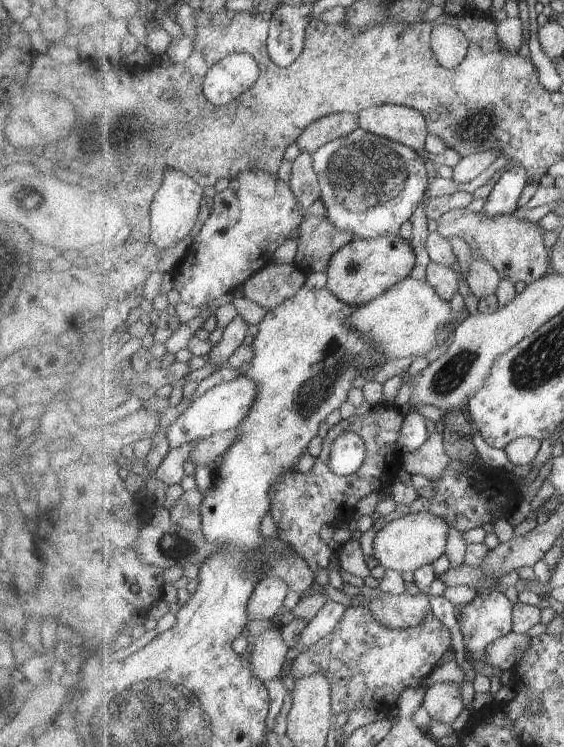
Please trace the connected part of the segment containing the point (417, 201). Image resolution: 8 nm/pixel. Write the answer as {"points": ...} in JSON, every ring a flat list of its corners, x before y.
{"points":[[361,127,328,142,312,156,329,222,339,230,353,232,357,238,399,235,401,226,415,214,428,193,429,176,423,155]]}

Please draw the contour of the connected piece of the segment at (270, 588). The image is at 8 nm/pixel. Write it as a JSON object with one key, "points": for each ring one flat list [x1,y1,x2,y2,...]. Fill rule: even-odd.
{"points":[[262,578,249,600,250,620,273,621,279,608,283,606,289,590,289,583,281,578]]}

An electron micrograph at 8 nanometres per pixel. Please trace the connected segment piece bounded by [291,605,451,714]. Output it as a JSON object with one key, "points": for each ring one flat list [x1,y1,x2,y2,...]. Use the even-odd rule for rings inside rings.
{"points":[[367,605,347,607,343,620,337,624,337,628,299,653,291,664,293,679,301,680,313,674,324,674,332,683,332,708,334,712,344,709,347,712,363,708,372,708,381,714,389,712,399,704,401,694,409,686,419,686,425,678,438,666,437,662,451,650,451,630,430,613,419,626,409,627,405,630,397,630,383,626,373,616,373,611]]}

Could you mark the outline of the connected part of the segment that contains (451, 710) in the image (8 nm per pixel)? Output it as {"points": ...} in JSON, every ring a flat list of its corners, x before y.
{"points":[[445,681,431,685,427,689,423,707,437,722,452,724,455,718,465,710,460,684]]}

